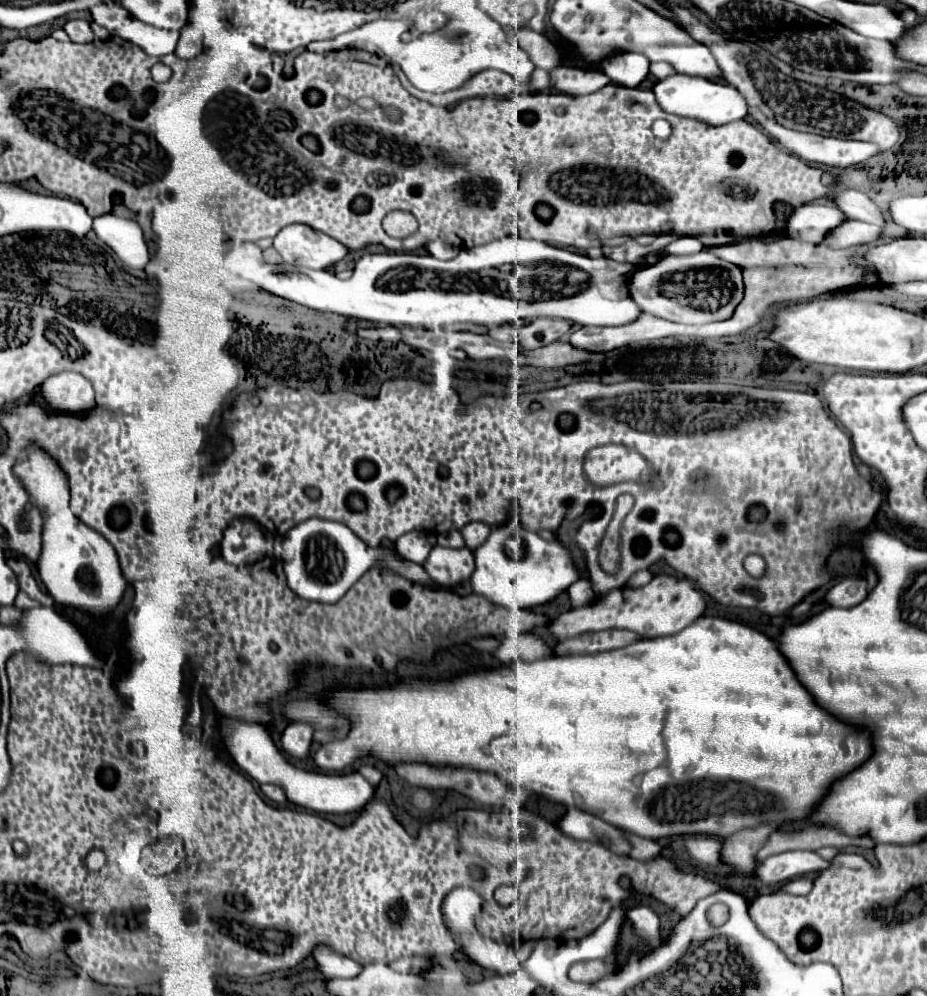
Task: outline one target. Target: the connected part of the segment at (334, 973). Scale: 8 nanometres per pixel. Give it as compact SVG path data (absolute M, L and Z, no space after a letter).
M319 946L315 950L313 958L317 960L319 970L323 972L323 976L327 980L331 980L331 978L353 978L353 976L357 976L363 970L361 964L357 964L351 958L345 958L341 954L335 954L327 946Z

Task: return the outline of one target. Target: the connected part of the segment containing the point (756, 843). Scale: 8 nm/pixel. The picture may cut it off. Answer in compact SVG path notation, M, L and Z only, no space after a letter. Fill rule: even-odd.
M765 824L765 826L757 826L753 830L739 830L737 834L731 834L729 838L725 838L725 848L721 854L721 860L725 864L731 864L733 868L737 868L737 872L749 876L755 870L755 852L763 846L763 842L767 840L767 836L775 832L773 824Z

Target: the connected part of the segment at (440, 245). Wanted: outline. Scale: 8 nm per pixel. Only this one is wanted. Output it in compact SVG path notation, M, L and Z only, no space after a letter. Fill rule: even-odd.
M439 240L429 242L429 244L427 244L427 250L429 250L431 256L435 256L435 258L439 258L439 260L451 260L451 258L455 258L457 252L459 252L457 248L447 246L445 242L439 242Z

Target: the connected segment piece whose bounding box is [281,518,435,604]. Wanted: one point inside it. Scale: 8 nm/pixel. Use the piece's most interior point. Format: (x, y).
(322, 559)

